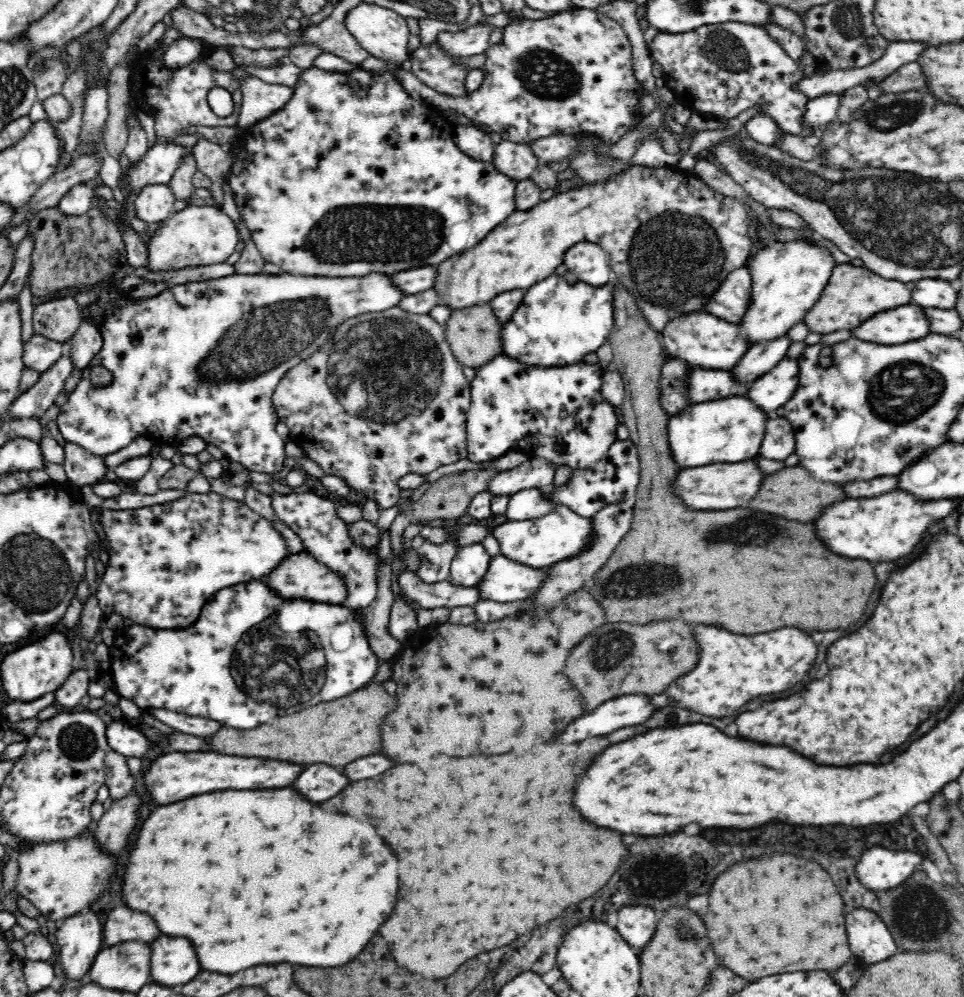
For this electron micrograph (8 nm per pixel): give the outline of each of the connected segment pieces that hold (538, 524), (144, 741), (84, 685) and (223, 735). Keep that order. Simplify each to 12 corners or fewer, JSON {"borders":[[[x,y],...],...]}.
{"borders":[[[565,506],[492,533],[502,555],[548,568],[588,550],[592,519]],[[128,721],[108,724],[112,751],[142,759],[153,743]],[[74,668],[56,689],[56,704],[73,710],[88,695],[93,675]],[[372,681],[250,732],[218,752],[346,766],[382,750],[396,694]]]}

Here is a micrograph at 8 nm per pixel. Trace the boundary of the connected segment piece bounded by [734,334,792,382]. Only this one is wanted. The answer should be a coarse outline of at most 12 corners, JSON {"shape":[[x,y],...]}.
{"shape":[[788,334],[753,344],[734,367],[750,382],[786,358]]}

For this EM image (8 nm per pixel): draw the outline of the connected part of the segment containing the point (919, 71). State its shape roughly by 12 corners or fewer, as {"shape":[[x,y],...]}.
{"shape":[[918,61],[880,82],[884,93],[924,89],[928,77]]}

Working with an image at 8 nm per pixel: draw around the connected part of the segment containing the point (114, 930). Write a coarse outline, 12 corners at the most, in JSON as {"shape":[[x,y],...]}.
{"shape":[[128,906],[114,908],[104,942],[152,942],[162,932],[152,916]]}

